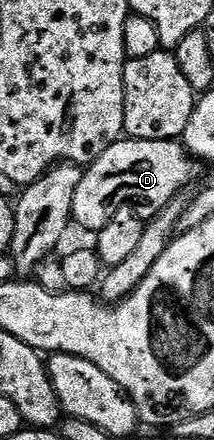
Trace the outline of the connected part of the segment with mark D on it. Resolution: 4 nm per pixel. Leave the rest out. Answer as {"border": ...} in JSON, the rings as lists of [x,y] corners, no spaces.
{"border":[[[121,139],[111,145],[98,159],[84,169],[82,183],[72,196],[71,220],[84,227],[100,230],[106,227],[106,223],[112,221],[114,214],[121,212],[125,207],[135,207],[145,218],[151,219],[156,214],[163,211],[173,198],[181,196],[184,188],[196,177],[197,162],[191,153],[184,148],[179,140],[175,141],[133,141],[131,139]]]}

